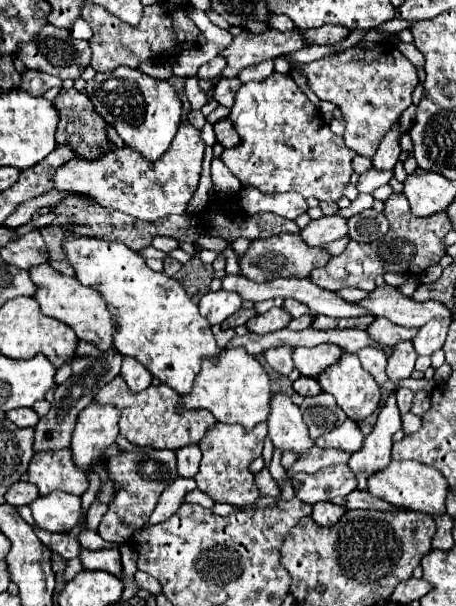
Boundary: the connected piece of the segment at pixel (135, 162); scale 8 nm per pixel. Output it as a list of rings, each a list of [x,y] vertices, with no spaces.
[[[182,121],[172,145],[158,161],[150,163],[136,149],[120,147],[94,161],[74,159],[74,163],[66,163],[66,167],[54,175],[54,187],[88,195],[98,201],[100,207],[116,209],[150,223],[166,219],[166,215],[186,215],[188,203],[200,183],[204,145],[200,131],[188,121]]]

